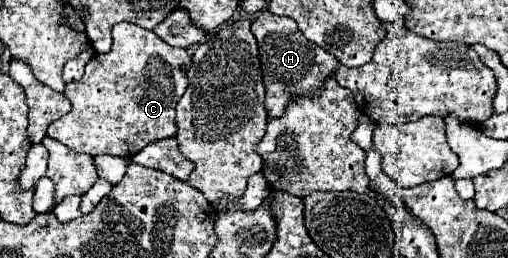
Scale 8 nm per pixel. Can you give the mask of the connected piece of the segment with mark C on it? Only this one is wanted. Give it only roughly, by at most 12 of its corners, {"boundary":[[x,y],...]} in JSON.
{"boundary":[[131,22],[47,136],[131,158],[173,138],[191,56]]}

